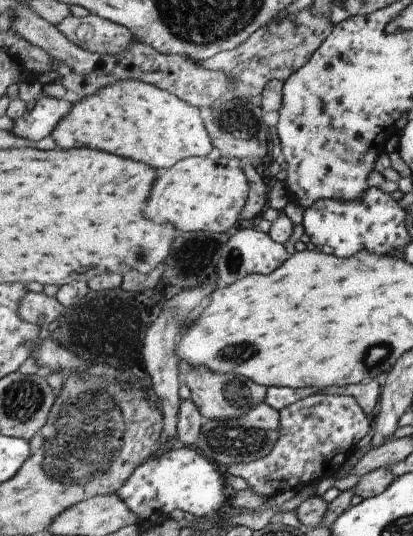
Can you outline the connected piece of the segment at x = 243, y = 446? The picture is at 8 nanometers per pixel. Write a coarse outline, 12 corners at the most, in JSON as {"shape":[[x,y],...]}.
{"shape":[[268,403],[207,419],[196,448],[225,470],[268,457],[282,416]]}

